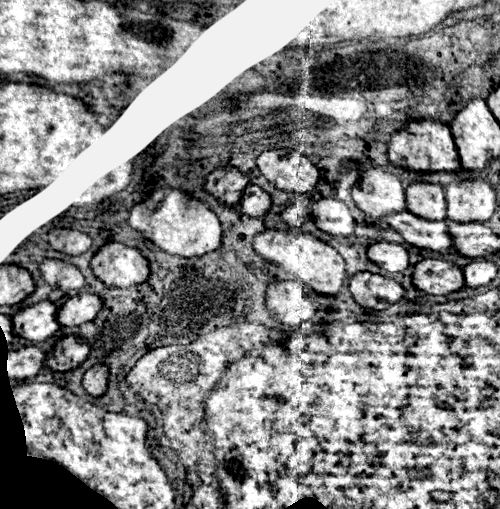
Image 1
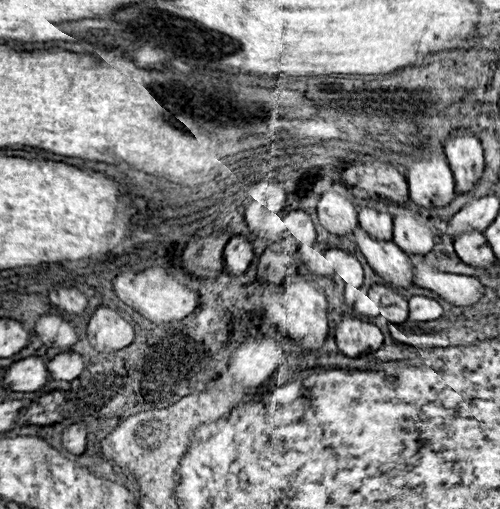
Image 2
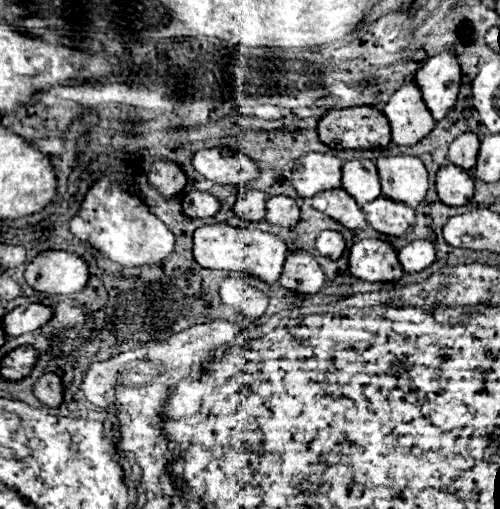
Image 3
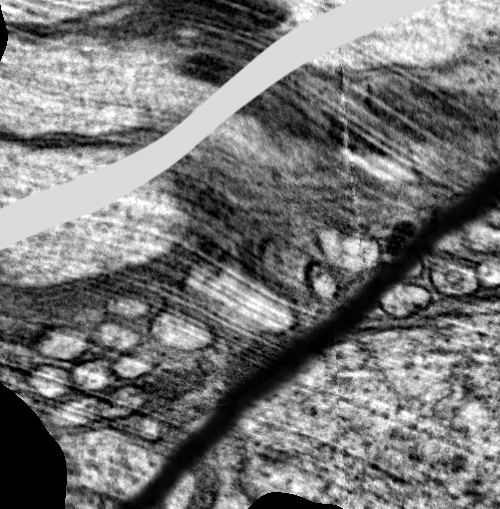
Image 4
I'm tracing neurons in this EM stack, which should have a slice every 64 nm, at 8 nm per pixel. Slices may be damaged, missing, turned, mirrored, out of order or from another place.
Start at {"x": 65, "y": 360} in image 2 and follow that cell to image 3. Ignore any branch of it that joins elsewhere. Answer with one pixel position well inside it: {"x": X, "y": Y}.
{"x": 27, "y": 318}

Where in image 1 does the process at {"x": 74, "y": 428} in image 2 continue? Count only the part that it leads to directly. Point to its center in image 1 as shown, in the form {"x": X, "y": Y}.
{"x": 95, "y": 380}

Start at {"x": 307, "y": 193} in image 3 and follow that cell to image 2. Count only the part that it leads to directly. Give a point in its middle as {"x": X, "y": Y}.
{"x": 336, "y": 213}

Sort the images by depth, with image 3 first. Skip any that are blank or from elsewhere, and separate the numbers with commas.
3, 1, 4, 2

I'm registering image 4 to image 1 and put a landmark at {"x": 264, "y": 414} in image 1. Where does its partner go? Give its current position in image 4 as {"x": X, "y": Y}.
{"x": 302, "y": 409}

